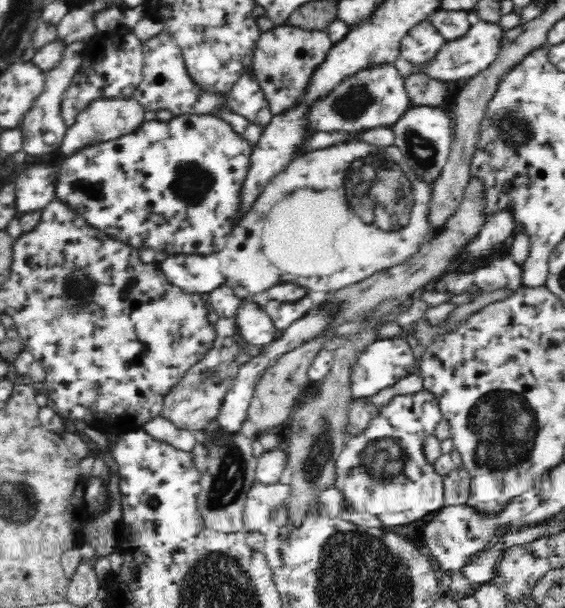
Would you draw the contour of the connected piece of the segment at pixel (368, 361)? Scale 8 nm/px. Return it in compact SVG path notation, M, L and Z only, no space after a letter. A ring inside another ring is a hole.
M402 336L378 339L368 347L351 368L351 391L354 399L366 400L384 388L394 386L398 380L415 373L415 359L406 338Z

